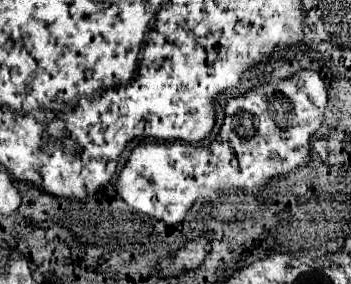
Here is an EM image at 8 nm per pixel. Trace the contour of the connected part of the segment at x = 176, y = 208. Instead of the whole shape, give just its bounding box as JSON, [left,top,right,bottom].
[115,70,327,224]

